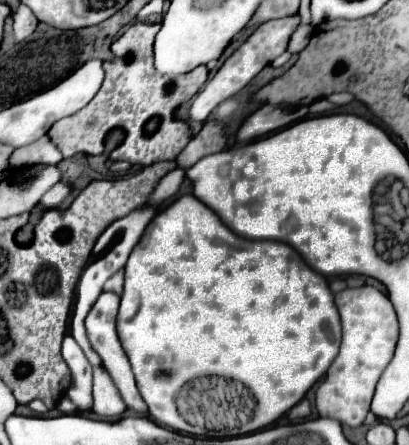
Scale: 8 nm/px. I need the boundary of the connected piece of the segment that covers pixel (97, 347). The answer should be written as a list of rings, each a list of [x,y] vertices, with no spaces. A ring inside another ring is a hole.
[[[102,293],[98,297],[98,301],[94,303],[92,311],[88,313],[86,317],[86,331],[88,331],[88,339],[94,347],[94,351],[102,357],[102,363],[106,367],[106,371],[110,373],[110,377],[114,379],[122,399],[126,401],[126,405],[138,413],[146,413],[148,407],[144,403],[144,399],[140,397],[138,389],[136,389],[136,383],[134,383],[134,375],[132,375],[132,369],[130,369],[130,363],[128,363],[128,357],[118,341],[118,335],[116,335],[116,313],[118,313],[118,305],[120,305],[120,297],[116,293]]]

